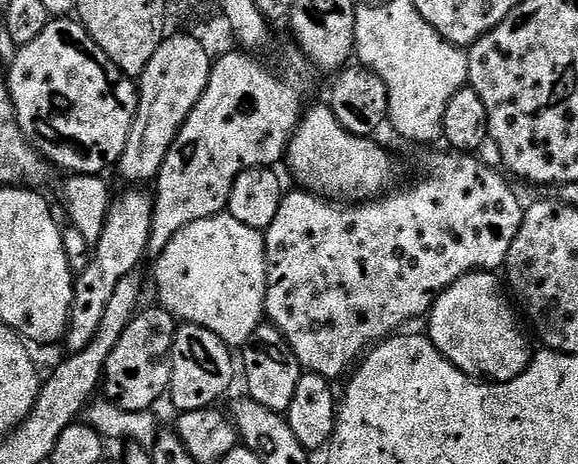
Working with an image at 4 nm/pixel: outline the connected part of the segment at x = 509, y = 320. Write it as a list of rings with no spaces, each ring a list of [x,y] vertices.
[[[487,270],[464,274],[438,294],[427,315],[427,337],[434,348],[455,368],[490,384],[515,380],[531,361],[529,342],[521,331],[522,319],[509,307],[502,279],[500,282],[497,277]]]

